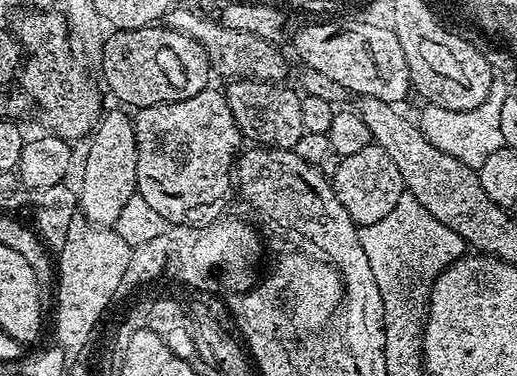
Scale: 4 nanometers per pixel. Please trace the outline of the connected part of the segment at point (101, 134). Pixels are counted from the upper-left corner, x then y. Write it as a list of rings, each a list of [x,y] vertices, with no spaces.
[[[111,110],[99,120],[87,148],[82,189],[78,193],[80,214],[96,228],[114,226],[119,213],[132,195],[136,194],[136,137],[134,120],[126,110]]]

